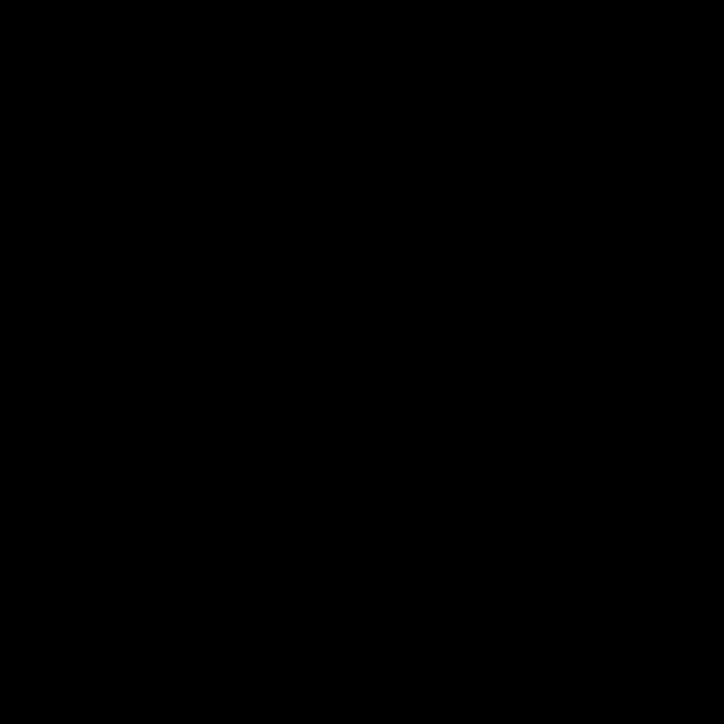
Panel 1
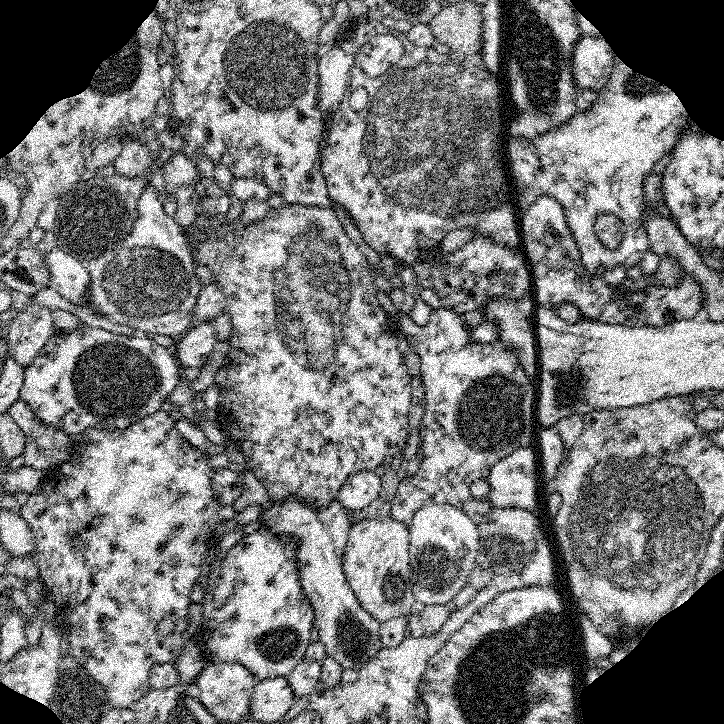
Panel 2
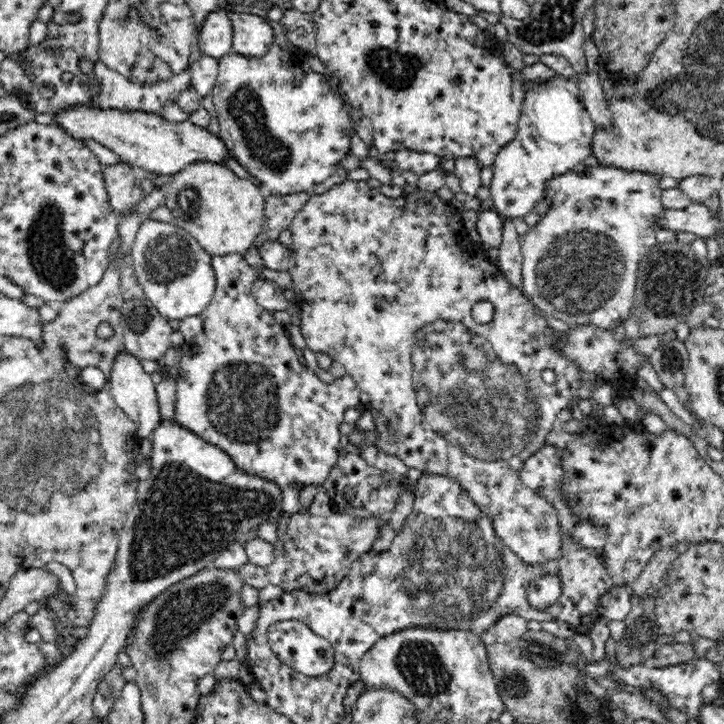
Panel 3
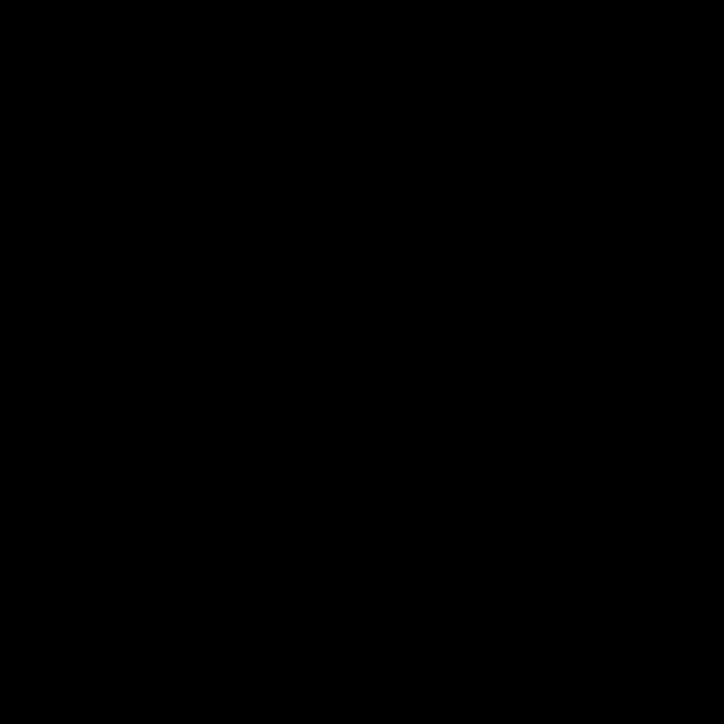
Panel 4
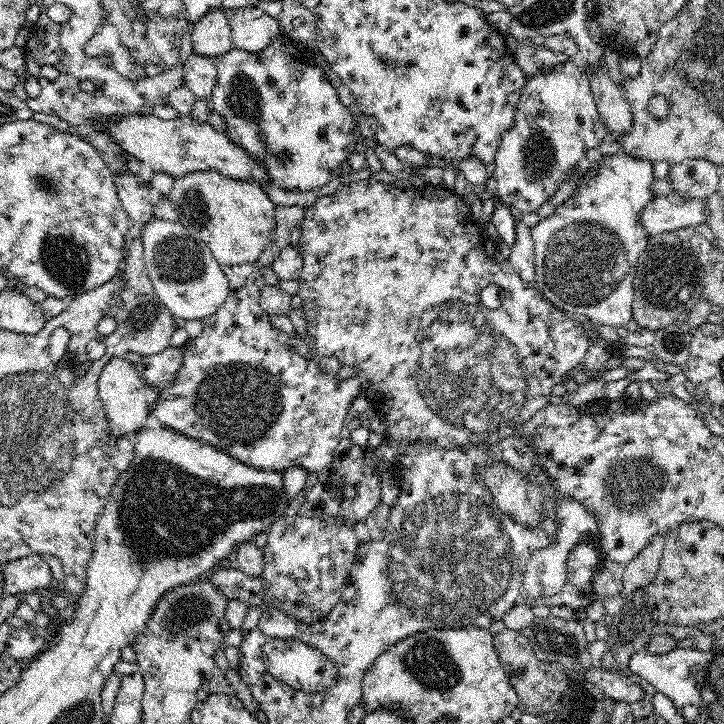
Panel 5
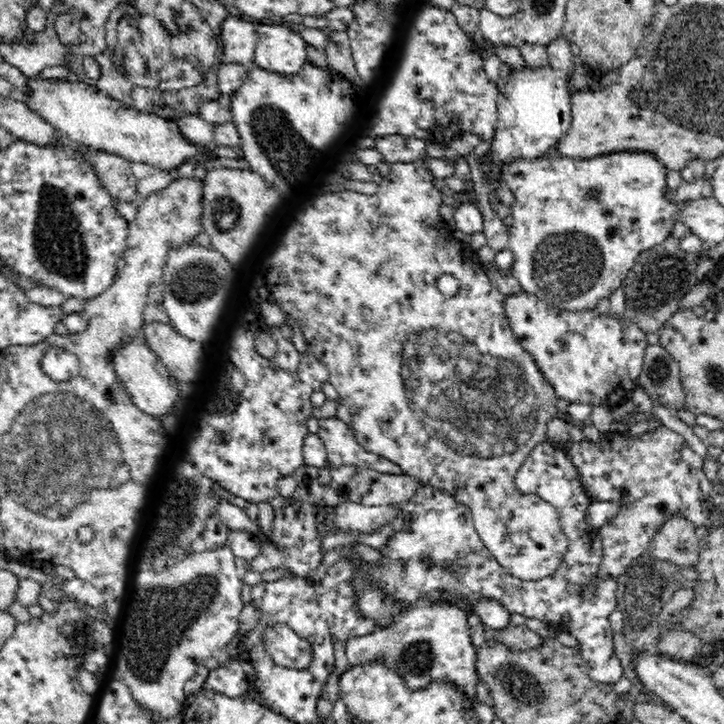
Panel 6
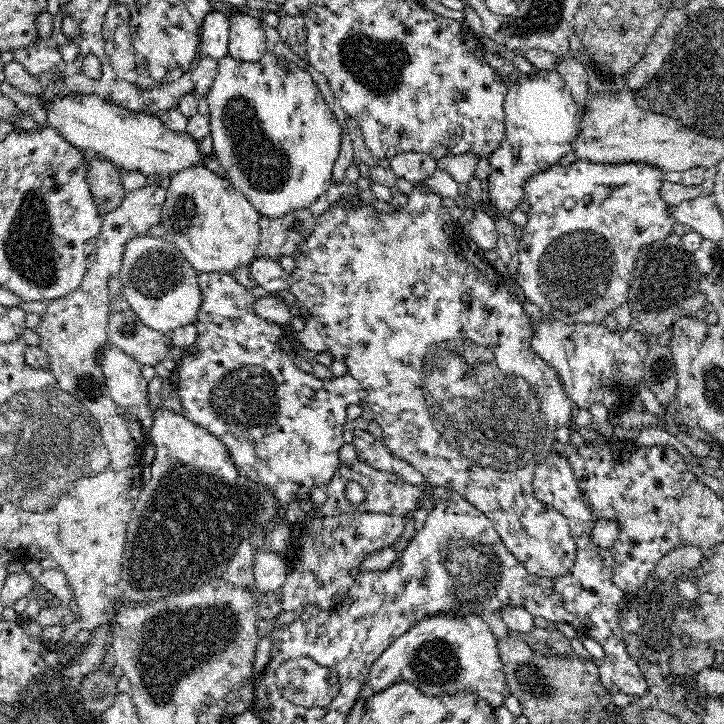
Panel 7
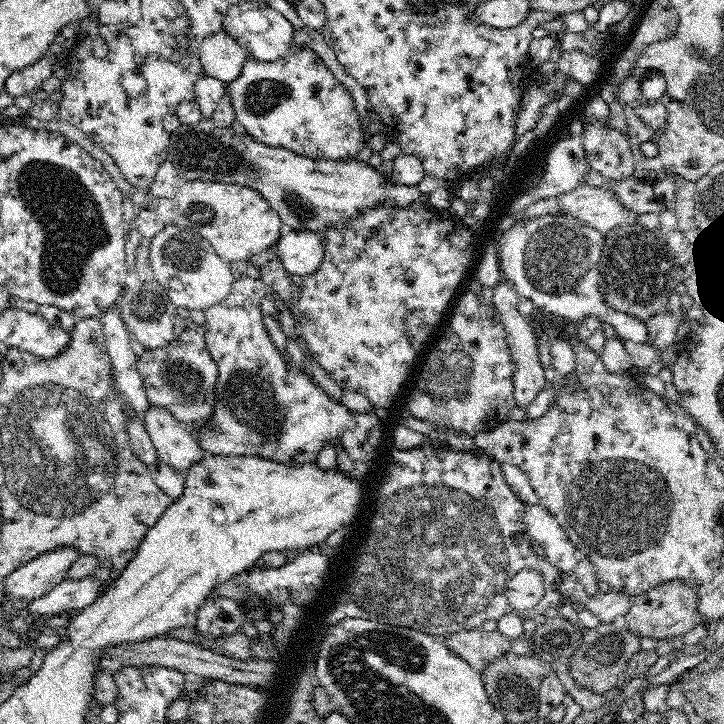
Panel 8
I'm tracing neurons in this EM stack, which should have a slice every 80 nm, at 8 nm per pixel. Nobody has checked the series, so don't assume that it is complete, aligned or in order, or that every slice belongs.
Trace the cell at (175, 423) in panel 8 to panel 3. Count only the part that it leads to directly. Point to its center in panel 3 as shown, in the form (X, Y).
(135, 391)

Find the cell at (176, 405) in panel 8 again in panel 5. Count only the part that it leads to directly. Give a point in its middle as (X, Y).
(160, 368)

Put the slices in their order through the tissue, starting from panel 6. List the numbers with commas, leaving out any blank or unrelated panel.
6, 7, 3, 5, 2, 8

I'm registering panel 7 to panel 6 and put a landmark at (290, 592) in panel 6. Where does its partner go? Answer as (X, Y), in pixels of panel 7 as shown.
(313, 627)

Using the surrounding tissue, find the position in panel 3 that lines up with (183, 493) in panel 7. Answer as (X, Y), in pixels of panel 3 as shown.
(179, 495)

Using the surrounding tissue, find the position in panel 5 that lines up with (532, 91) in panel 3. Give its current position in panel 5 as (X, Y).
(533, 77)

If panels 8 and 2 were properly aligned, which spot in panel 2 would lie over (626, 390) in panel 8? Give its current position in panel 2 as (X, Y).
(188, 146)

